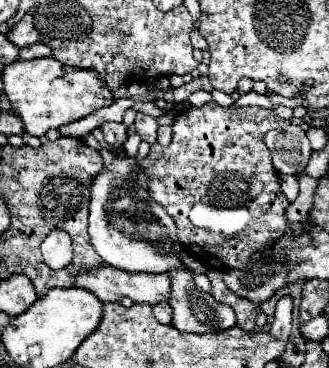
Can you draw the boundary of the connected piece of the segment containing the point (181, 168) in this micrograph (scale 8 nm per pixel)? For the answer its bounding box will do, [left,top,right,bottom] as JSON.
[142,101,290,269]

